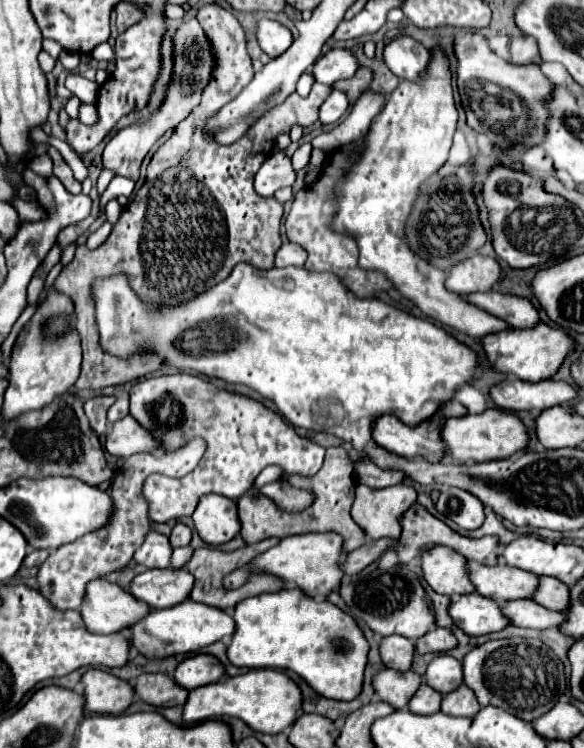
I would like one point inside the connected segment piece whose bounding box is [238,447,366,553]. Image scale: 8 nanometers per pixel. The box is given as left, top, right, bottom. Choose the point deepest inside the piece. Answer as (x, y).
(333, 486)

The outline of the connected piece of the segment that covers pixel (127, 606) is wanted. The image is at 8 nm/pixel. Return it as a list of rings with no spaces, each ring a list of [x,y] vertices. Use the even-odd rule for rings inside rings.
[[[96,579],[88,583],[80,613],[90,633],[118,633],[146,617],[150,607],[130,595],[128,589],[106,579]]]

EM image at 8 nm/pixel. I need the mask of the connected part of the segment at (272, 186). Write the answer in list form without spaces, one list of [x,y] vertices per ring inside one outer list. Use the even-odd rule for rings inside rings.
[[[278,151],[264,161],[264,165],[254,177],[254,187],[258,195],[270,197],[282,187],[292,187],[294,181],[296,181],[296,171],[292,169],[290,157],[286,157],[284,151]]]

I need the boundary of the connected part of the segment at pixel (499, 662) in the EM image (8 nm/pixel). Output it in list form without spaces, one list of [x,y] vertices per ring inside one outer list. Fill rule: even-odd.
[[[498,639],[474,647],[464,657],[464,683],[476,693],[482,707],[500,707],[524,721],[534,721],[548,713],[566,691],[564,663],[540,639]]]

